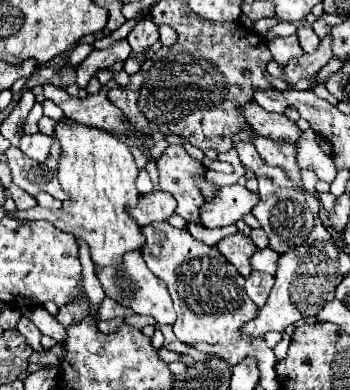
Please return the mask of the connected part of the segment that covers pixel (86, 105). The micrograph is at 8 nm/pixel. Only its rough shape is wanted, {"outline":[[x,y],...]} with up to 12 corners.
{"outline":[[45,83],[43,94],[64,116],[100,130],[132,132],[146,148],[154,142],[138,134],[116,110],[107,93],[72,98],[64,88]]}

